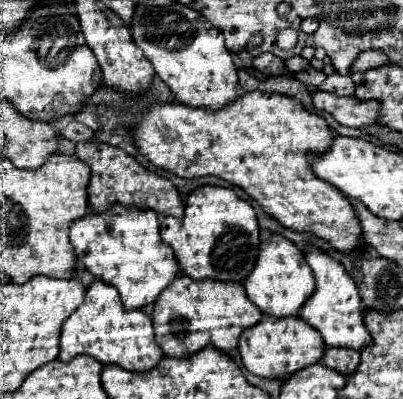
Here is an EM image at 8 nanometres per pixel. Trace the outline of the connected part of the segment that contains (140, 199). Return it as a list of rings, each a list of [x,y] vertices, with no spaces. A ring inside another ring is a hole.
[[[92,141],[92,143],[76,143],[76,157],[82,159],[92,169],[92,175],[86,187],[92,213],[102,213],[110,205],[122,203],[122,205],[138,205],[142,209],[154,209],[158,215],[182,217],[184,201],[178,189],[172,185],[172,181],[166,177],[160,177],[154,171],[144,169],[126,151],[100,141]]]

